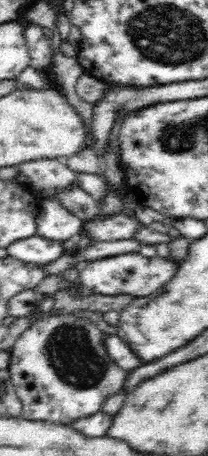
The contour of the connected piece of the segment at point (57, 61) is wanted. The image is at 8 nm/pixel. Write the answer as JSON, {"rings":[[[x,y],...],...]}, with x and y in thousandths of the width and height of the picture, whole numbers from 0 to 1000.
{"rings":[[[298,116],[264,118],[240,151],[250,154],[245,162],[260,167],[264,180],[274,180],[284,195],[293,195],[293,206],[380,246],[404,268],[428,272],[428,320],[442,320],[447,307],[438,305],[442,287],[433,285],[433,274],[438,263],[447,263],[447,230],[385,215],[361,197],[370,175],[404,162],[399,147],[375,138],[365,125],[322,125]]]}

